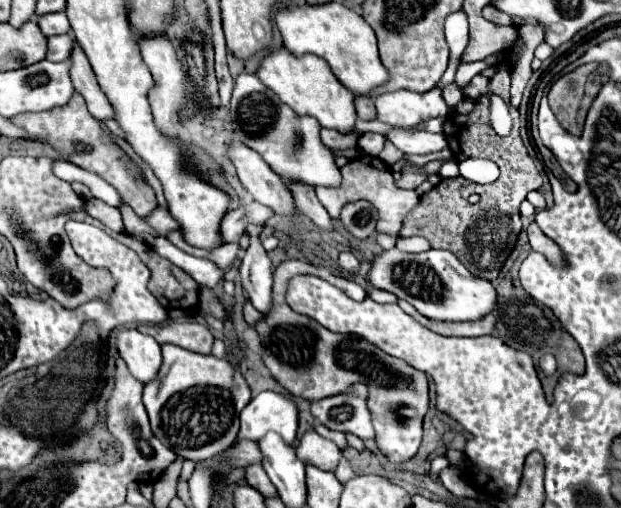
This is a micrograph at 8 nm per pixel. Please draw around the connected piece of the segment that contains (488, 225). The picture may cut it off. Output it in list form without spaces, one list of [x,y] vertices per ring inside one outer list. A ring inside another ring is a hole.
[[[517,38],[509,48],[499,52],[497,72],[489,80],[487,94],[483,94],[475,102],[473,110],[469,114],[459,114],[457,110],[451,110],[443,124],[443,134],[447,136],[447,142],[457,158],[489,158],[501,168],[501,176],[493,184],[485,184],[485,186],[465,178],[441,180],[431,192],[421,196],[417,208],[413,208],[409,216],[405,216],[405,224],[401,230],[405,238],[425,236],[433,248],[453,252],[469,268],[469,272],[473,272],[473,276],[485,278],[485,280],[497,278],[503,262],[507,260],[509,252],[517,242],[517,236],[521,232],[521,214],[519,214],[521,202],[531,190],[539,190],[543,184],[543,178],[537,172],[519,136],[519,110],[509,106],[513,116],[513,130],[507,138],[497,136],[489,124],[489,94],[497,94],[505,102],[509,102],[511,72],[517,66],[515,52],[519,46],[521,46],[521,40]],[[471,194],[479,194],[481,200],[477,204],[469,204],[467,198]]]

